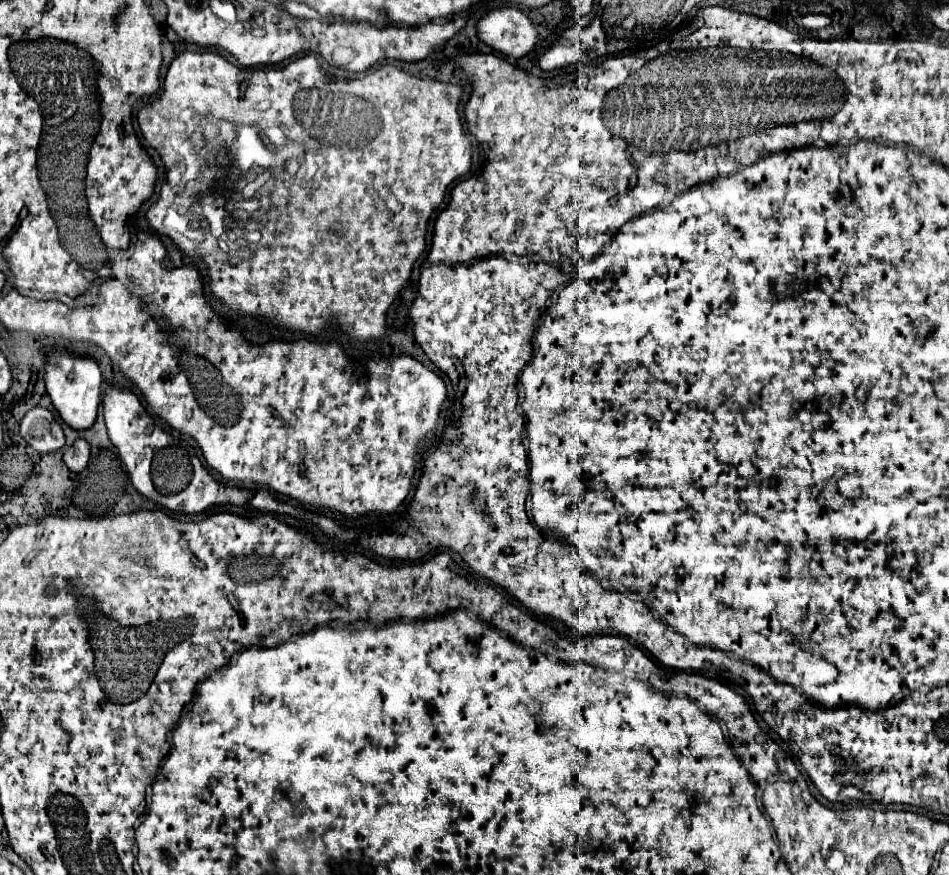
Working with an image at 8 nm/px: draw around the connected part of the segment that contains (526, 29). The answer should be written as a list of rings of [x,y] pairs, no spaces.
[[[496,9],[478,23],[478,37],[510,57],[524,57],[538,45],[538,31],[520,9]]]

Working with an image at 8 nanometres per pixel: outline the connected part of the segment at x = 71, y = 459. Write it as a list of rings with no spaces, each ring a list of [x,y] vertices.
[[[78,439],[70,449],[66,449],[64,453],[64,463],[70,471],[74,473],[80,473],[86,469],[88,465],[88,459],[90,459],[90,445],[82,439]]]

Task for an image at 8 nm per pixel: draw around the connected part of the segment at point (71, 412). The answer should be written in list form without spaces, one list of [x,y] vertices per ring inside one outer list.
[[[52,351],[48,355],[46,391],[52,399],[52,405],[60,413],[62,421],[70,425],[74,431],[84,431],[94,425],[100,405],[100,385],[102,385],[102,375],[96,361],[84,357],[72,357],[66,351]]]

